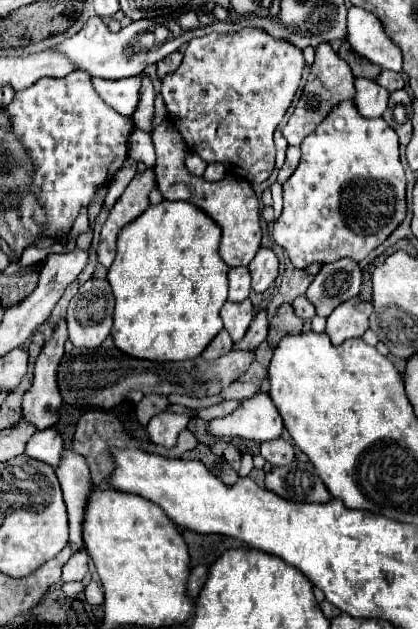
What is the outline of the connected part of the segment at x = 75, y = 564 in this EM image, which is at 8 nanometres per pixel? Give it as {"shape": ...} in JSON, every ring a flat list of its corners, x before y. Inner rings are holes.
{"shape":[[85,550,73,554,69,562,63,566,63,582,73,582,73,580,83,580,87,574,87,562,89,556]]}

